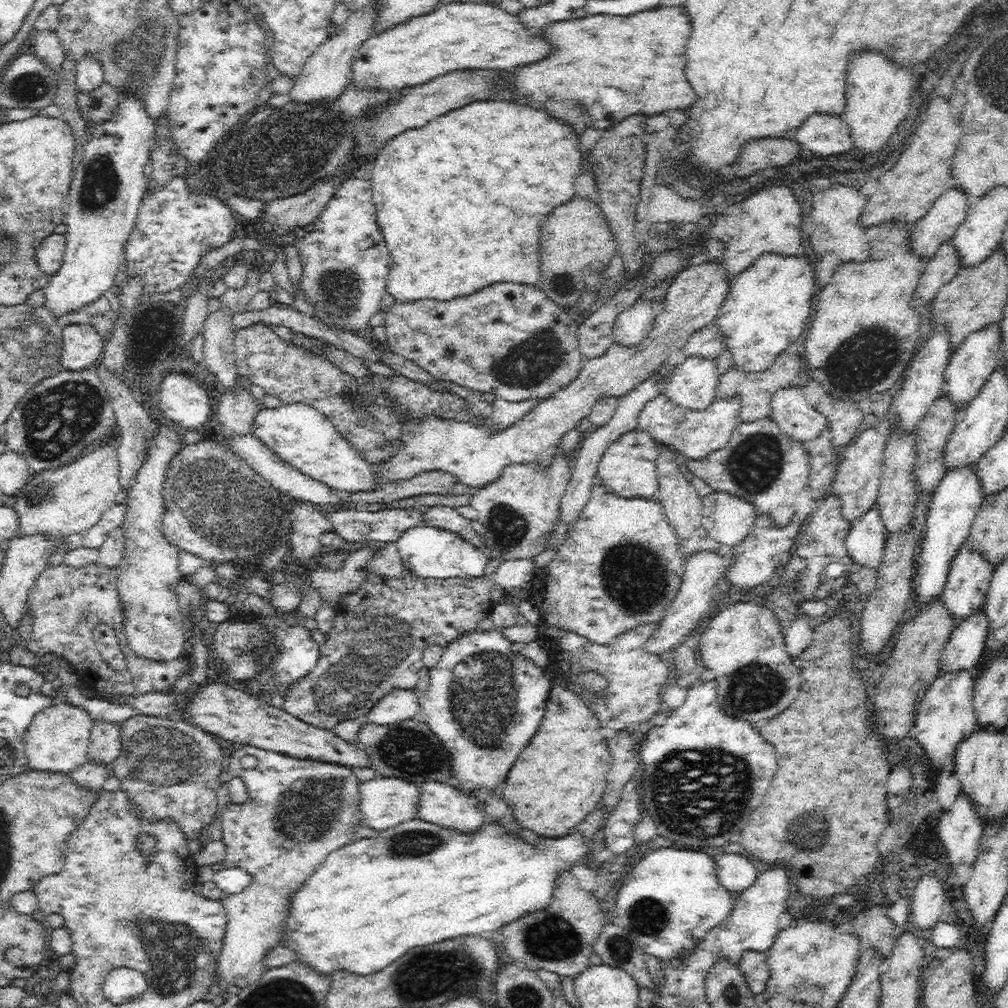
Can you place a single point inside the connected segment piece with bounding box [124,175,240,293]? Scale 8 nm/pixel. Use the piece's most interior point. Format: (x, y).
(173, 230)

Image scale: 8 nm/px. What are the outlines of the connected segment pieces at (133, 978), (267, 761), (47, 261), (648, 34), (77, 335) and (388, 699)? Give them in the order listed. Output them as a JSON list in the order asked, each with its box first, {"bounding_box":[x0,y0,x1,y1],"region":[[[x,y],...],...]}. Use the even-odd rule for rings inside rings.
[{"bounding_box":[103,966,147,1006],"region":[[[127,966],[111,970],[103,982],[103,995],[116,1006],[138,998],[147,988],[142,971]]]},{"bounding_box":[216,742,365,988],"region":[[[247,742],[240,743],[240,748],[236,748],[228,756],[228,760],[228,773],[244,782],[248,799],[242,804],[230,803],[222,814],[221,842],[225,845],[226,852],[220,863],[225,867],[245,868],[253,874],[253,885],[241,893],[226,893],[224,898],[220,898],[227,921],[216,969],[225,982],[244,988],[252,982],[258,982],[262,973],[270,968],[267,958],[271,949],[290,942],[289,921],[294,912],[293,900],[296,899],[297,892],[305,886],[330,853],[346,848],[350,842],[354,844],[354,840],[358,842],[360,839],[356,836],[356,830],[358,826],[365,824],[362,813],[362,783],[356,778],[352,768],[344,764],[292,758]],[[244,754],[256,756],[258,764],[254,768],[241,766],[240,758]]]},{"bounding_box":[34,234,65,278],"region":[[[48,234],[40,239],[40,244],[34,248],[34,262],[51,278],[62,264],[65,248],[65,234]]]},{"bounding_box":[514,5,696,130],"region":[[[685,5],[665,6],[642,11],[634,16],[590,16],[582,20],[566,20],[562,24],[554,24],[548,32],[554,36],[554,46],[558,52],[544,60],[542,64],[532,64],[530,68],[520,70],[514,76],[520,98],[542,102],[554,110],[562,120],[570,120],[578,130],[580,124],[590,116],[592,126],[612,126],[622,118],[644,112],[658,114],[666,110],[686,110],[696,102],[696,92],[684,76],[686,66],[686,44],[692,34],[692,16]]]},{"bounding_box":[61,324,102,371],"region":[[[68,324],[62,328],[61,369],[80,371],[96,364],[102,355],[102,338],[90,324]]]},{"bounding_box":[362,688,420,724],"region":[[[397,688],[383,696],[369,712],[369,717],[362,721],[392,724],[414,718],[420,709],[420,696],[416,688]]]}]

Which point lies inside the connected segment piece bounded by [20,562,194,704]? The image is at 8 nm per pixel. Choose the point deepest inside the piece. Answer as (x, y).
(65, 603)

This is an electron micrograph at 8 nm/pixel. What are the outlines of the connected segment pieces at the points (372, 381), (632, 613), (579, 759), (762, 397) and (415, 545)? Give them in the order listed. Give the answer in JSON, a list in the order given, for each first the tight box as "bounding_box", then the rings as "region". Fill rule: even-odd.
[{"bounding_box":[234,323,488,465],"region":[[[257,323],[237,330],[234,350],[238,376],[246,376],[249,382],[261,386],[265,394],[279,398],[284,404],[302,402],[315,406],[329,418],[332,425],[336,426],[340,438],[357,450],[368,465],[382,464],[396,456],[402,448],[406,448],[405,436],[412,432],[414,427],[420,427],[422,423],[429,422],[432,418],[470,423],[474,427],[481,427],[488,423],[486,417],[475,412],[476,396],[462,398],[444,388],[404,377],[399,373],[394,376],[380,376],[370,372],[370,374],[354,376],[342,371],[339,366],[331,364],[316,349],[304,349],[294,343],[288,344],[274,330],[267,328],[266,324]]]},{"bounding_box":[527,483,688,645],"region":[[[604,483],[592,485],[590,490],[588,504],[573,522],[552,561],[531,580],[527,600],[538,608],[546,625],[607,645],[638,625],[663,620],[682,586],[688,555],[681,552],[678,533],[656,496],[622,496]]]},{"bounding_box":[504,680,612,836],"region":[[[558,680],[550,688],[545,712],[536,736],[520,752],[506,776],[504,798],[512,808],[514,816],[518,816],[518,820],[526,828],[542,836],[564,836],[570,828],[578,826],[602,800],[612,756],[608,752],[609,744],[602,736],[603,727],[600,726],[591,707],[578,694],[569,693],[566,685]]]},{"bounding_box":[719,344,802,420],"region":[[[796,344],[788,346],[776,358],[776,361],[767,370],[752,372],[733,365],[727,372],[719,376],[719,390],[721,394],[730,396],[731,393],[740,392],[742,397],[741,415],[739,420],[756,420],[772,413],[772,397],[776,390],[798,381],[802,374],[802,356],[796,352]]]},{"bounding_box":[396,524,489,578],"region":[[[424,524],[406,531],[396,542],[405,568],[412,568],[420,576],[433,576],[434,578],[472,578],[486,573],[489,553],[474,546],[459,534],[448,529],[438,528],[432,524]]]}]

